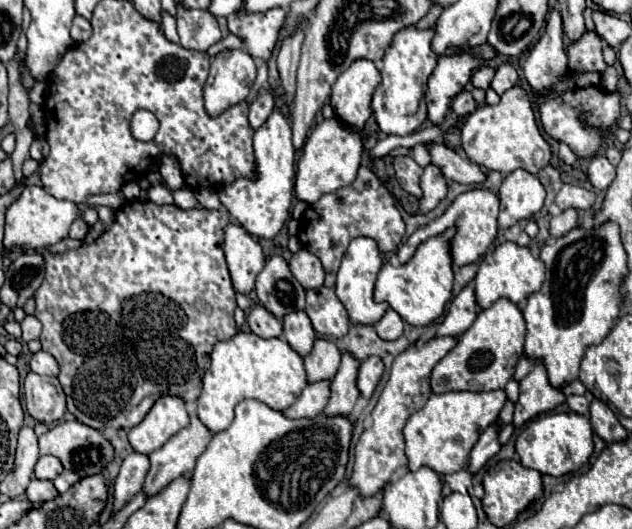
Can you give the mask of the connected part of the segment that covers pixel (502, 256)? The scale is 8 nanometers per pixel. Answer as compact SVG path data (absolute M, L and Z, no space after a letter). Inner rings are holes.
M505 241L495 247L495 251L487 253L483 261L479 263L479 271L475 275L475 295L477 295L477 305L487 309L491 307L497 299L507 297L513 303L519 303L527 299L531 293L535 293L545 277L545 265L539 257L531 253L529 247L521 247L517 243Z

